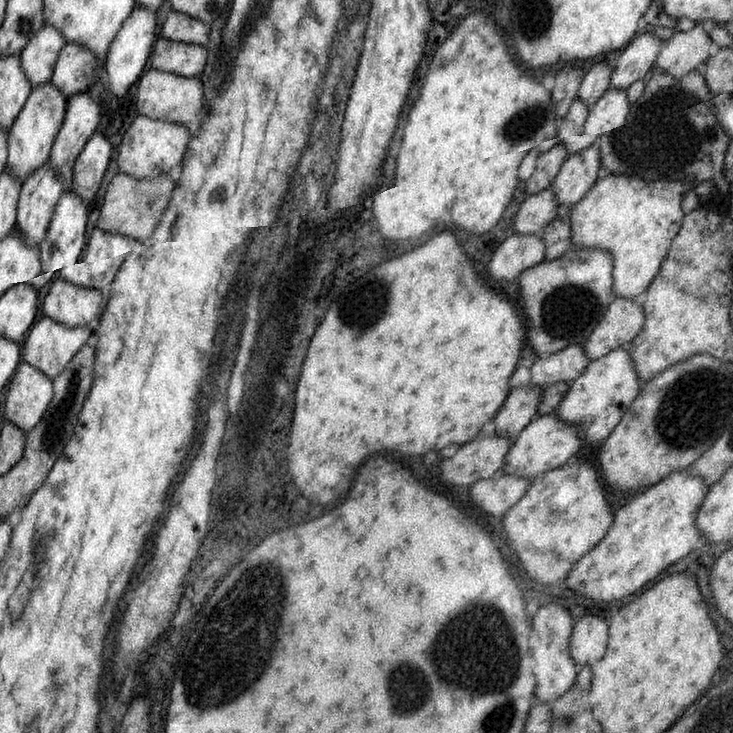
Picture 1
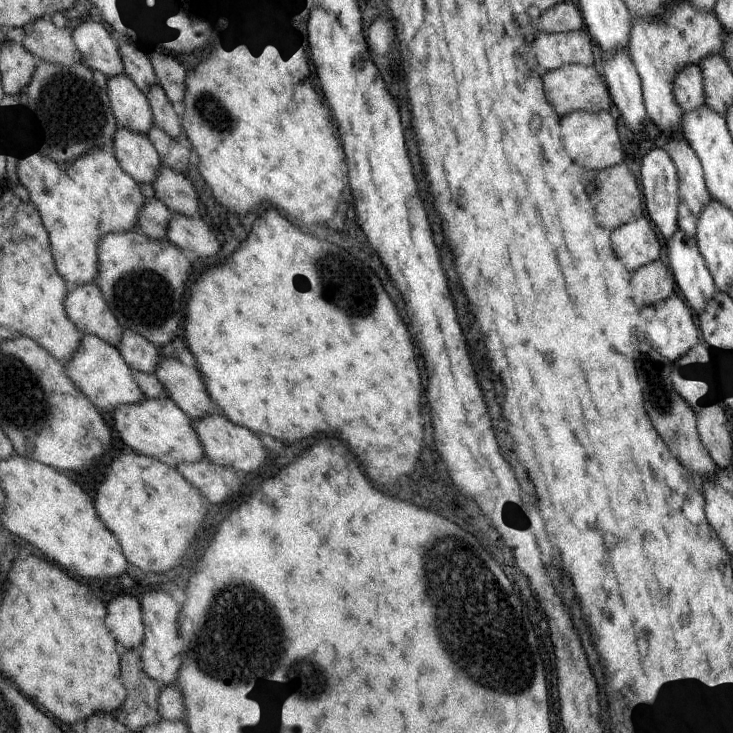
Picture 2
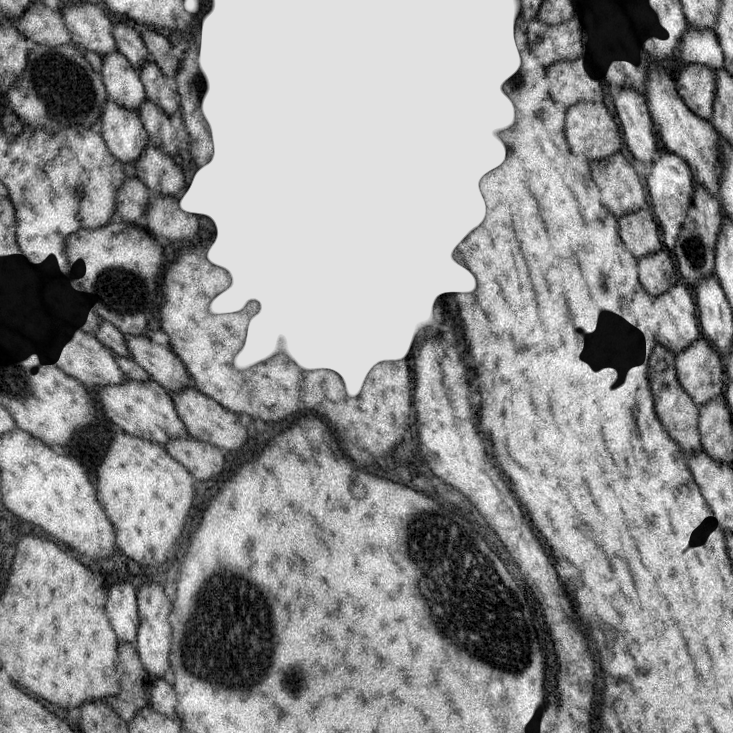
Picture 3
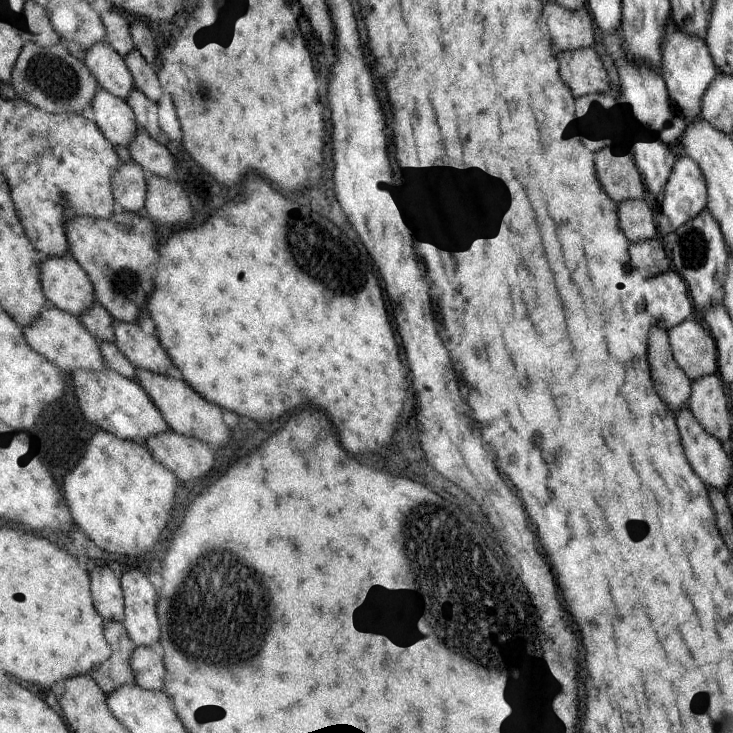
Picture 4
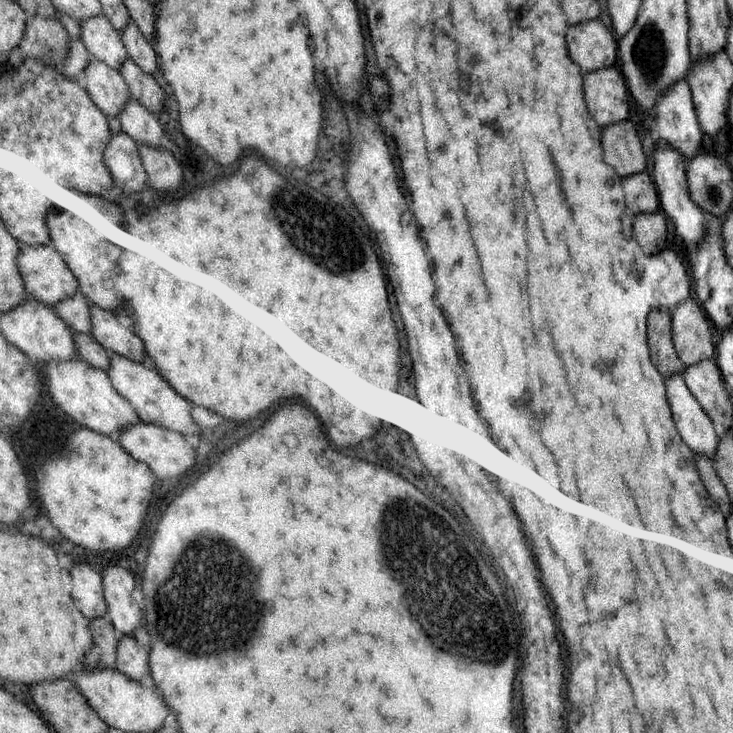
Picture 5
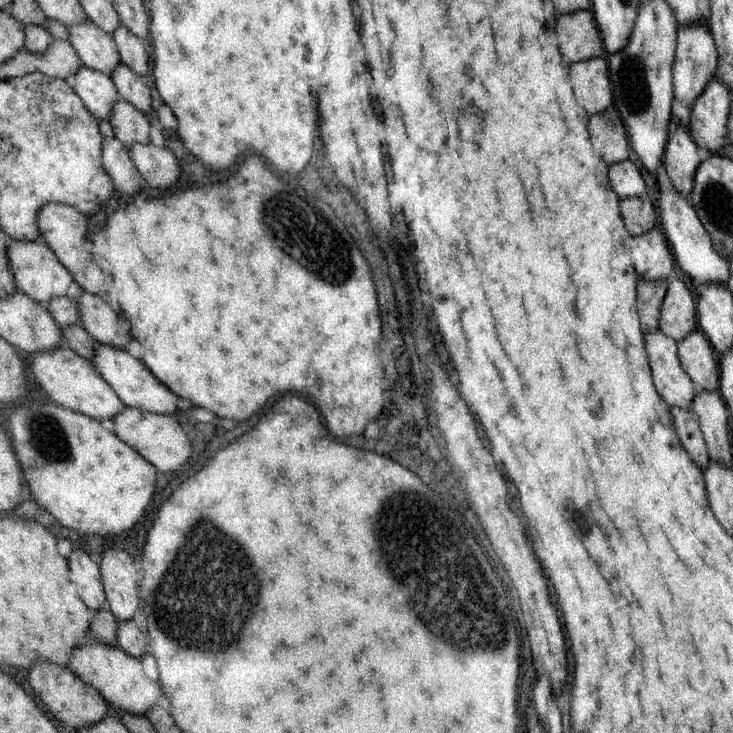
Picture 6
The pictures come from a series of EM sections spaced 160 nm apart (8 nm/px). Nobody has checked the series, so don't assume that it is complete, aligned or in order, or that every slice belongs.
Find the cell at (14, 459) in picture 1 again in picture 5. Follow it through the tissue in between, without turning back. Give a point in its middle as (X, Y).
(704, 380)

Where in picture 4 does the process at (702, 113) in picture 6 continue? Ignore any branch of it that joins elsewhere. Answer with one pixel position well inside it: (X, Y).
(688, 69)

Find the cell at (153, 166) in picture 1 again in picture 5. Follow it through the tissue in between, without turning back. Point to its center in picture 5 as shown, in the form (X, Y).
(607, 98)

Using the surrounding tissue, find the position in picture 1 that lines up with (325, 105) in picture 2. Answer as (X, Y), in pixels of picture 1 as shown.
(417, 102)

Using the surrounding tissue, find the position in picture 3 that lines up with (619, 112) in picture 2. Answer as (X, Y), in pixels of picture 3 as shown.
(612, 110)

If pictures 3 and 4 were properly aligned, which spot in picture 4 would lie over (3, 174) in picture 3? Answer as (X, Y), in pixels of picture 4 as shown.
(12, 173)

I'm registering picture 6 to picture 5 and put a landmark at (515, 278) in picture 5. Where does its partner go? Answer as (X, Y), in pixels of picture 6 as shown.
(514, 303)

